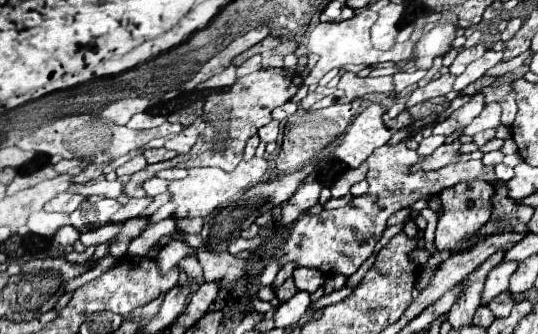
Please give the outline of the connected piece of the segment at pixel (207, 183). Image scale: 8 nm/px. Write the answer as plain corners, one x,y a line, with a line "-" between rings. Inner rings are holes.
253,156
251,160
243,160
233,172
225,170
213,170
213,168
189,168
187,176
183,180
173,180
169,182
169,194
171,202
177,206
173,218
183,220
183,218
195,218
195,216
209,216
215,208
225,208
227,202
233,204
239,200
241,192
247,190
249,186
261,182
265,178
265,172
269,168
269,162
265,158

